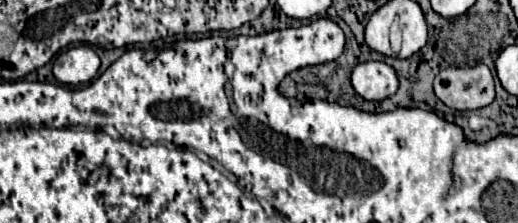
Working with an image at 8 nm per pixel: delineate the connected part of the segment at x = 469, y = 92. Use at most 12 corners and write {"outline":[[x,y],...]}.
{"outline":[[485,64],[447,68],[435,94],[453,110],[493,102],[495,84]]}

